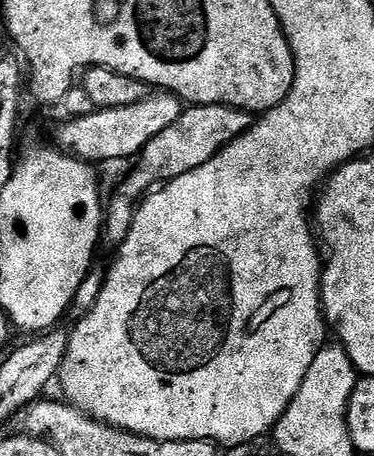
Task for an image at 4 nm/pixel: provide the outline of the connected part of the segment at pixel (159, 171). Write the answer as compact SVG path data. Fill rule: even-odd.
M188 105L172 126L161 136L157 136L145 146L134 159L135 167L131 175L120 184L106 203L105 217L101 231L101 242L104 247L118 248L129 236L129 228L135 219L135 212L140 202L152 193L160 184L177 180L177 176L185 176L201 164L209 164L213 156L217 156L233 140L247 134L253 128L252 115L246 110L235 110L231 106L196 106Z

